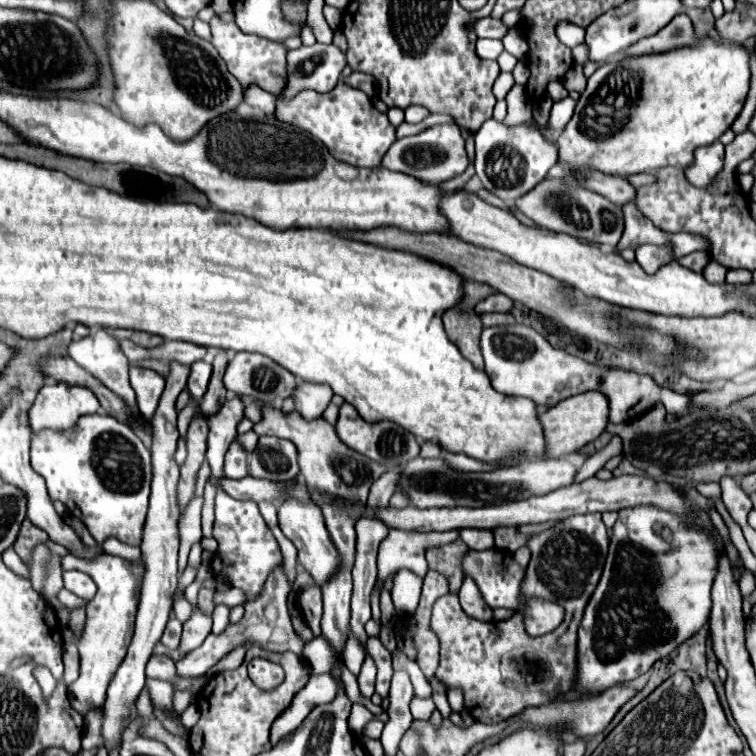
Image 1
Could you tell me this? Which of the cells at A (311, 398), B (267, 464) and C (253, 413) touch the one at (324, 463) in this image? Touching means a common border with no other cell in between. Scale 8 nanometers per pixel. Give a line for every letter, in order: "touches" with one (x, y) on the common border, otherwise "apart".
A: touches (305, 417)
B: touches (293, 444)
C: touches (261, 414)

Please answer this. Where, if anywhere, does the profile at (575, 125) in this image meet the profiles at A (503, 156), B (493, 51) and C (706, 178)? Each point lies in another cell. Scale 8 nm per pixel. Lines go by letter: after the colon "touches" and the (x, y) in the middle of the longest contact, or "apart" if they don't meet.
A: touches (558, 153)
B: apart
C: touches (694, 152)

